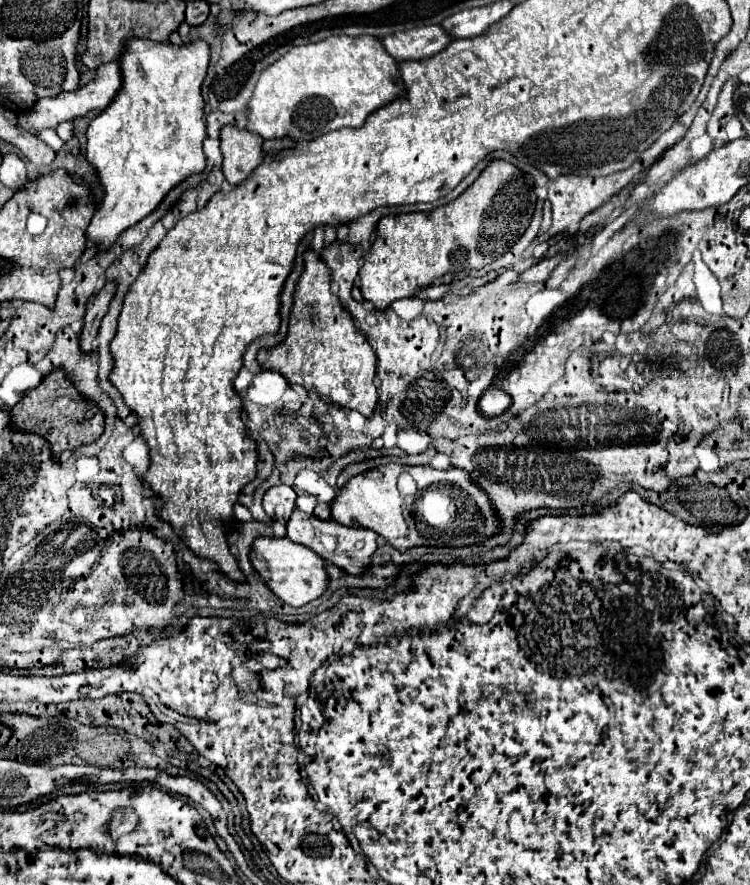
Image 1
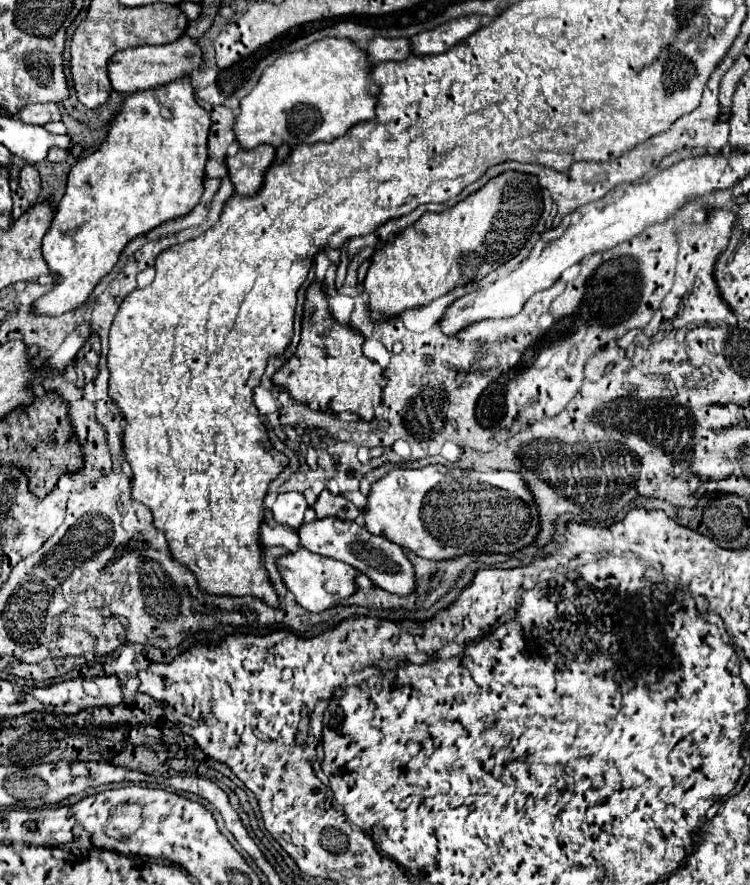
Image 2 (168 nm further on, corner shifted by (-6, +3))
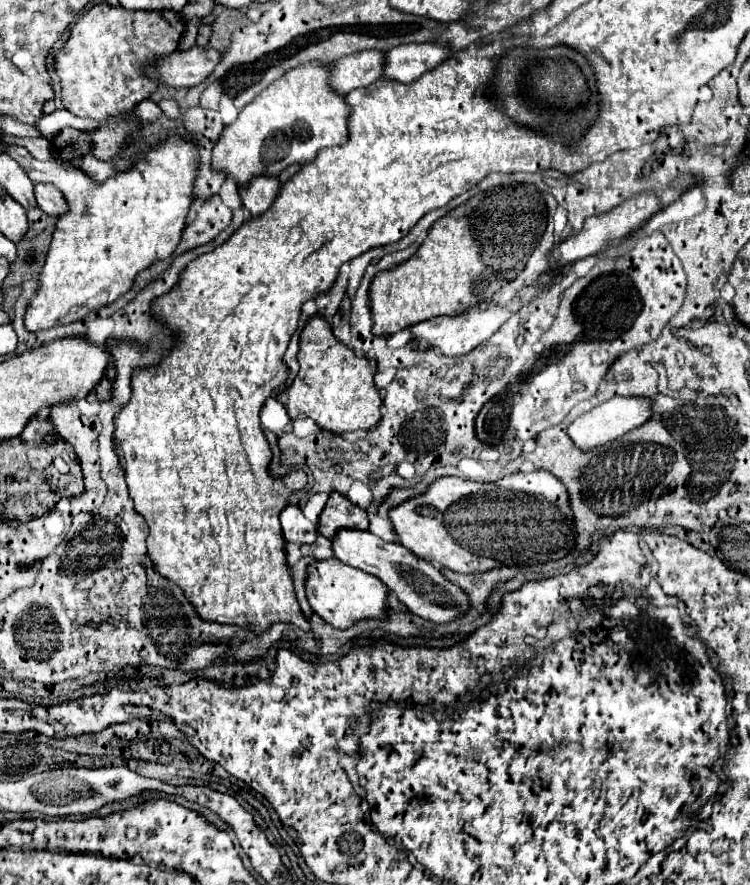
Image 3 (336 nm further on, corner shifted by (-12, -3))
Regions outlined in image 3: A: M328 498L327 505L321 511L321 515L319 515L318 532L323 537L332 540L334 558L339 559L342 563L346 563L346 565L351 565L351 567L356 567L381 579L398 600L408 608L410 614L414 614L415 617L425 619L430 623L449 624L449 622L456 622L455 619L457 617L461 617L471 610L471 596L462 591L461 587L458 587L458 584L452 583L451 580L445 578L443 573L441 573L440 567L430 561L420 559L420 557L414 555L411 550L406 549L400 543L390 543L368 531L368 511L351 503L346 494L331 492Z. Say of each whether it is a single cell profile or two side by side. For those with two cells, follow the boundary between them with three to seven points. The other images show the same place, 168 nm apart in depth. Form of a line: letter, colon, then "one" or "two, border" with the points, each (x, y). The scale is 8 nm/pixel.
A: two, border (367, 530), (343, 527), (332, 540)

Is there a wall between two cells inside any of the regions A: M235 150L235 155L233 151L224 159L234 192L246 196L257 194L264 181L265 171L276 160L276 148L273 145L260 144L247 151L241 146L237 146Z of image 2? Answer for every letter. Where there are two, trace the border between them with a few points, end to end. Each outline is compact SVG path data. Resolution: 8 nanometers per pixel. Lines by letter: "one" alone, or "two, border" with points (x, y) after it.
A: one

